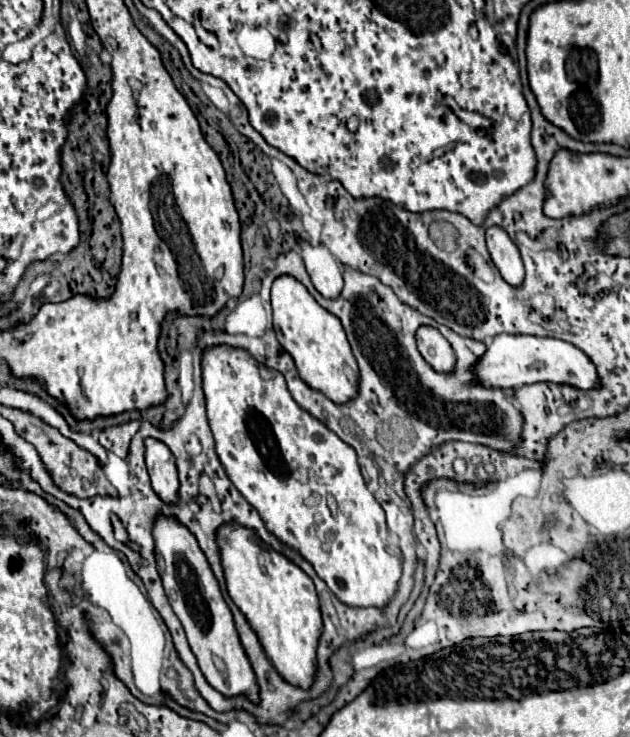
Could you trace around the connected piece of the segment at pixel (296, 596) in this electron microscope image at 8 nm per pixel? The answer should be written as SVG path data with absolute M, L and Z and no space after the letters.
M221 524L217 530L217 546L225 570L227 592L249 618L253 630L257 630L265 654L269 654L269 660L287 682L309 686L317 672L315 650L323 628L313 580L287 556L267 546L253 528L243 524Z

